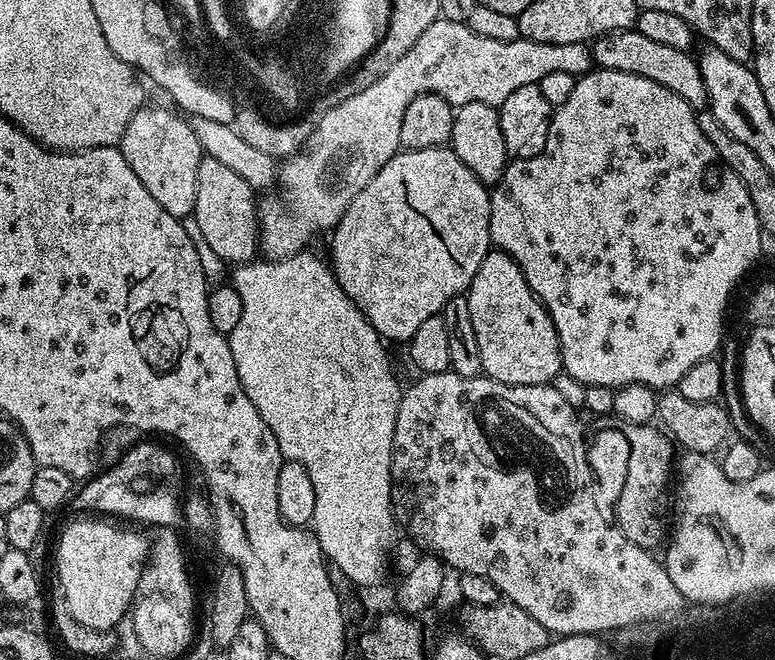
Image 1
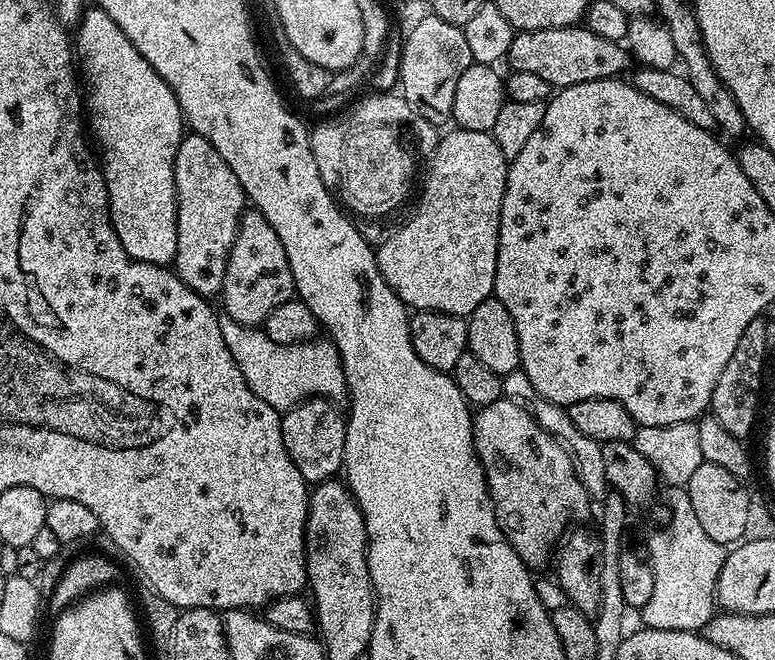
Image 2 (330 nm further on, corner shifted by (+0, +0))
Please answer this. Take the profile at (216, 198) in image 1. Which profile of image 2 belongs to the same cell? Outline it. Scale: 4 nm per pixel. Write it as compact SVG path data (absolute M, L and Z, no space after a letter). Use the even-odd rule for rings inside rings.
M245 211L226 262L223 315L234 318L234 322L247 328L263 325L270 310L278 310L282 302L293 299L295 290L294 274L290 274L290 262L282 242L278 242L278 234L274 234L274 226L270 226L261 212Z

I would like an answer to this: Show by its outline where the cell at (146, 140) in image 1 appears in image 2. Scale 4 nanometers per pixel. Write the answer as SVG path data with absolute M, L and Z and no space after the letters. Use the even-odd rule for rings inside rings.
M185 135L174 158L174 186L178 210L178 246L174 271L205 298L219 297L224 290L226 262L234 246L240 218L246 211L246 197L234 170L222 162L222 154L210 146L205 136Z

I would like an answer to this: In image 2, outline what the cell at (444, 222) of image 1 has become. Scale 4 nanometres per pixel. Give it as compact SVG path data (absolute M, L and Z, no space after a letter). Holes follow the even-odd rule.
M453 127L452 132L445 134L441 140L435 141L436 152L430 158L429 166L426 168L426 175L422 180L424 193L420 196L420 205L416 208L416 213L397 230L393 236L388 236L381 242L380 248L375 249L376 265L386 278L390 290L398 294L398 298L412 310L421 312L445 312L451 316L462 316L467 318L483 300L489 299L493 295L496 286L496 263L498 262L498 234L500 233L500 211L502 210L502 198L506 194L506 178L508 177L509 160L502 154L498 142L491 132L479 132L478 130L466 130L465 128Z

